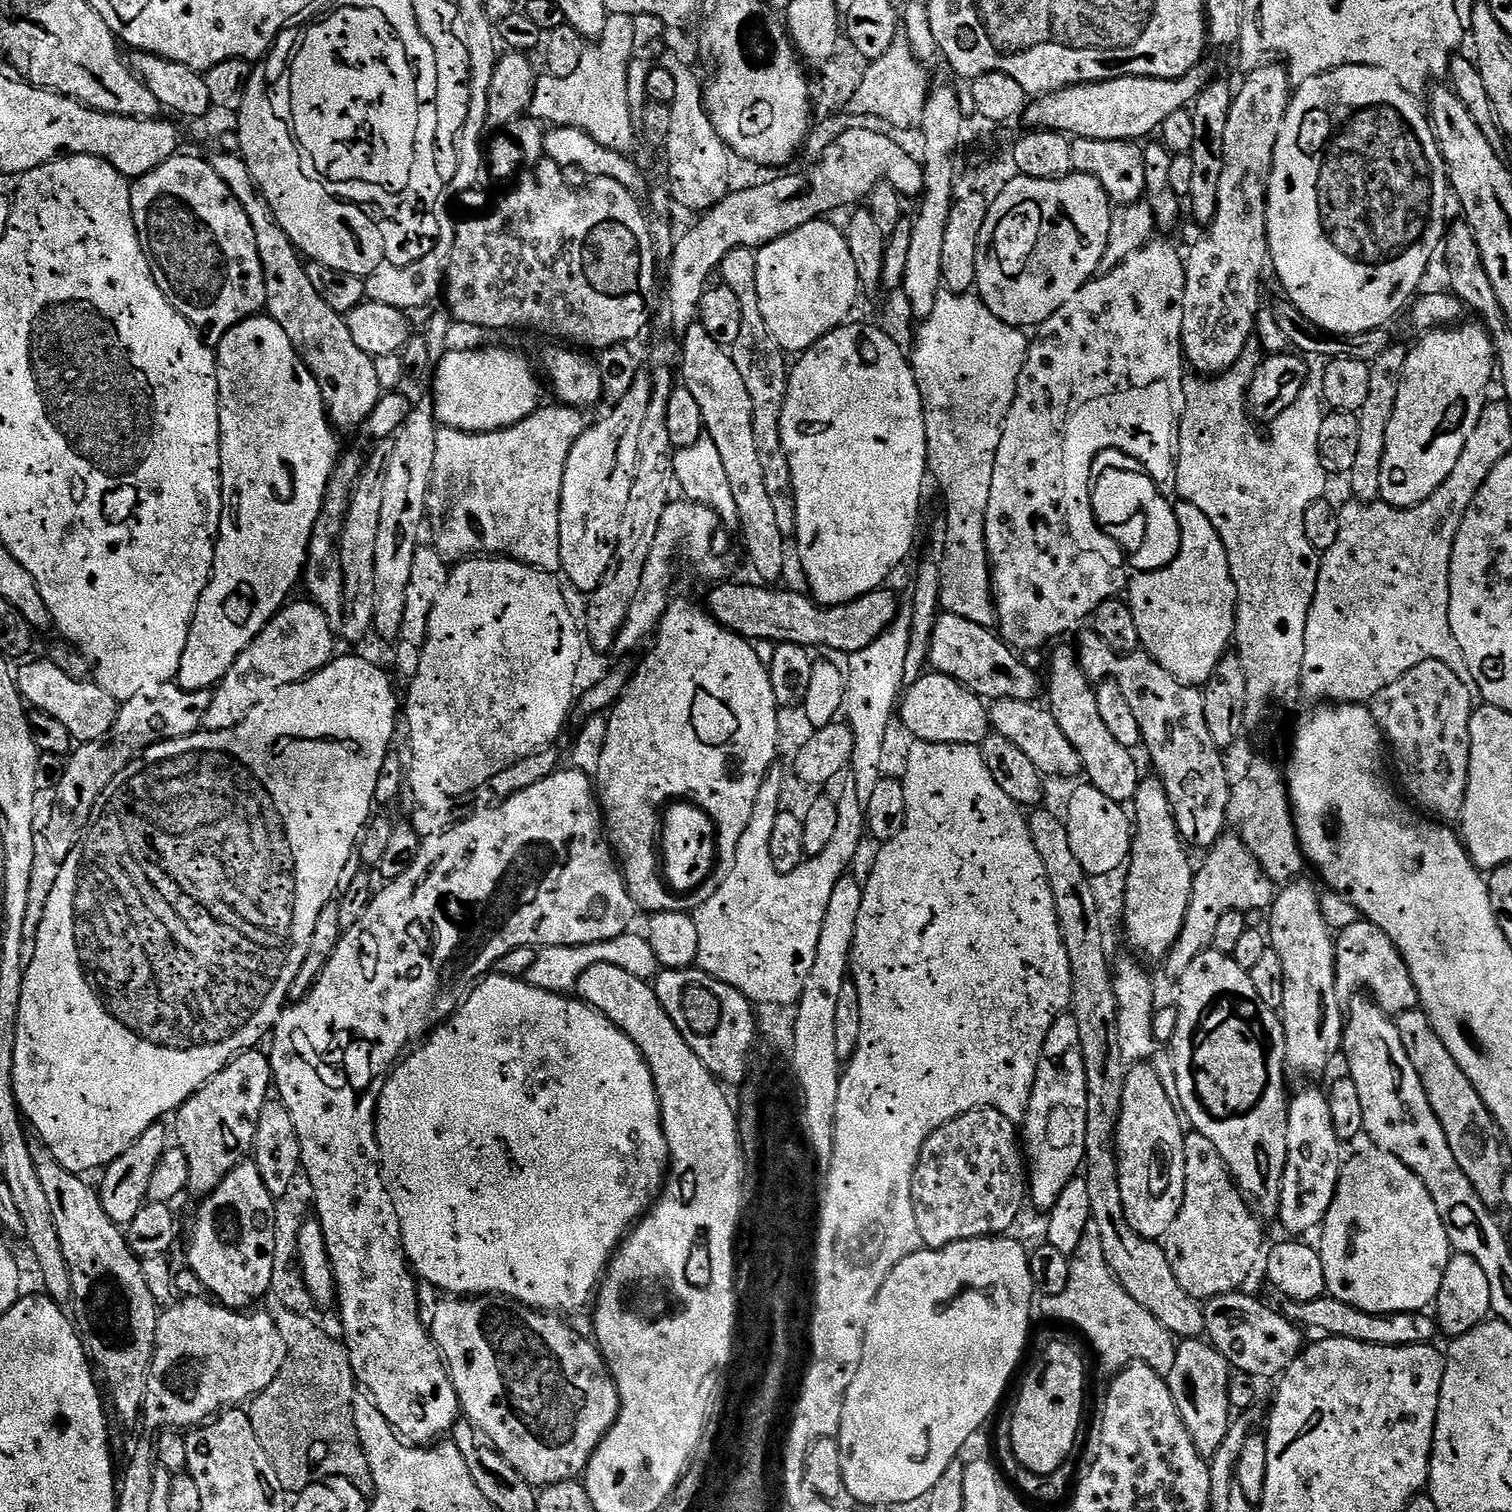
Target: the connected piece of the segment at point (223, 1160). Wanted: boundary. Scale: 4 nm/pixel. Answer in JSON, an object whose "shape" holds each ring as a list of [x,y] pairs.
{"shape":[[[260,1088],[210,1092],[196,1092],[180,1105],[174,1116],[180,1131],[179,1147],[184,1149],[189,1160],[191,1187],[201,1196],[211,1195],[233,1169],[245,1163],[247,1156],[244,1155],[247,1152],[249,1155],[257,1143],[260,1113],[266,1107],[264,1092]]]}

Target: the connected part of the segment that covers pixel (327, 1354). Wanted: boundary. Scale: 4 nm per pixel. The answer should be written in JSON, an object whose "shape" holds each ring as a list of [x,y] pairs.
{"shape":[[[282,1306],[274,1312],[286,1349],[284,1364],[274,1382],[270,1382],[267,1390],[250,1404],[255,1443],[268,1452],[277,1476],[284,1476],[284,1480],[292,1484],[292,1494],[300,1494],[300,1484],[304,1484],[304,1480],[312,1480],[312,1476],[320,1476],[324,1481],[324,1472],[339,1474],[344,1471],[344,1452],[348,1452],[350,1442],[356,1444],[356,1436],[352,1436],[352,1381],[356,1375],[348,1357],[348,1349],[339,1339],[335,1340],[335,1335],[320,1336],[324,1328],[316,1332],[321,1325],[315,1319],[308,1324],[311,1315],[300,1320],[303,1313],[288,1306]]]}

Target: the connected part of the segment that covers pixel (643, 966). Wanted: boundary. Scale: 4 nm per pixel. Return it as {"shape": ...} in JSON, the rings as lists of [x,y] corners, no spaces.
{"shape":[[[625,934],[597,944],[579,944],[578,946],[554,946],[553,948],[541,947],[535,953],[536,961],[528,968],[526,979],[529,984],[538,986],[544,990],[558,992],[561,994],[571,993],[572,987],[580,979],[587,977],[593,968],[600,964],[609,964],[610,966],[622,966],[627,972],[635,976],[642,977],[643,980],[651,981],[652,976],[662,972],[662,965],[655,954],[655,950],[645,937],[632,936]]]}

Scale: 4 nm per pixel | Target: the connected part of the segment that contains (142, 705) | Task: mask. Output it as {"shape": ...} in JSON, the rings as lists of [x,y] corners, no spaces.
{"shape":[[[173,681],[125,701],[113,730],[104,739],[79,745],[71,753],[58,788],[63,808],[70,812],[82,812],[94,805],[96,800],[101,801],[143,751],[163,740],[190,736],[199,731],[211,712],[213,701],[213,695],[207,689],[194,691]]]}

